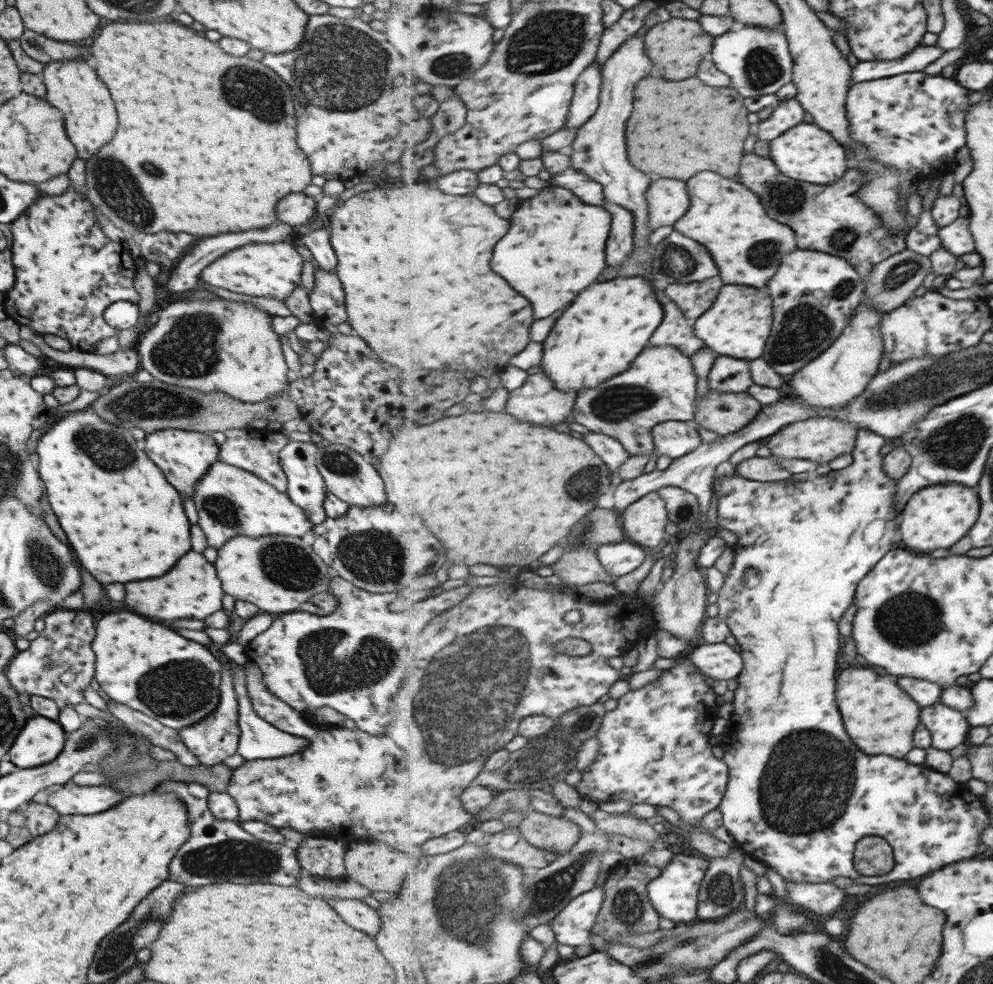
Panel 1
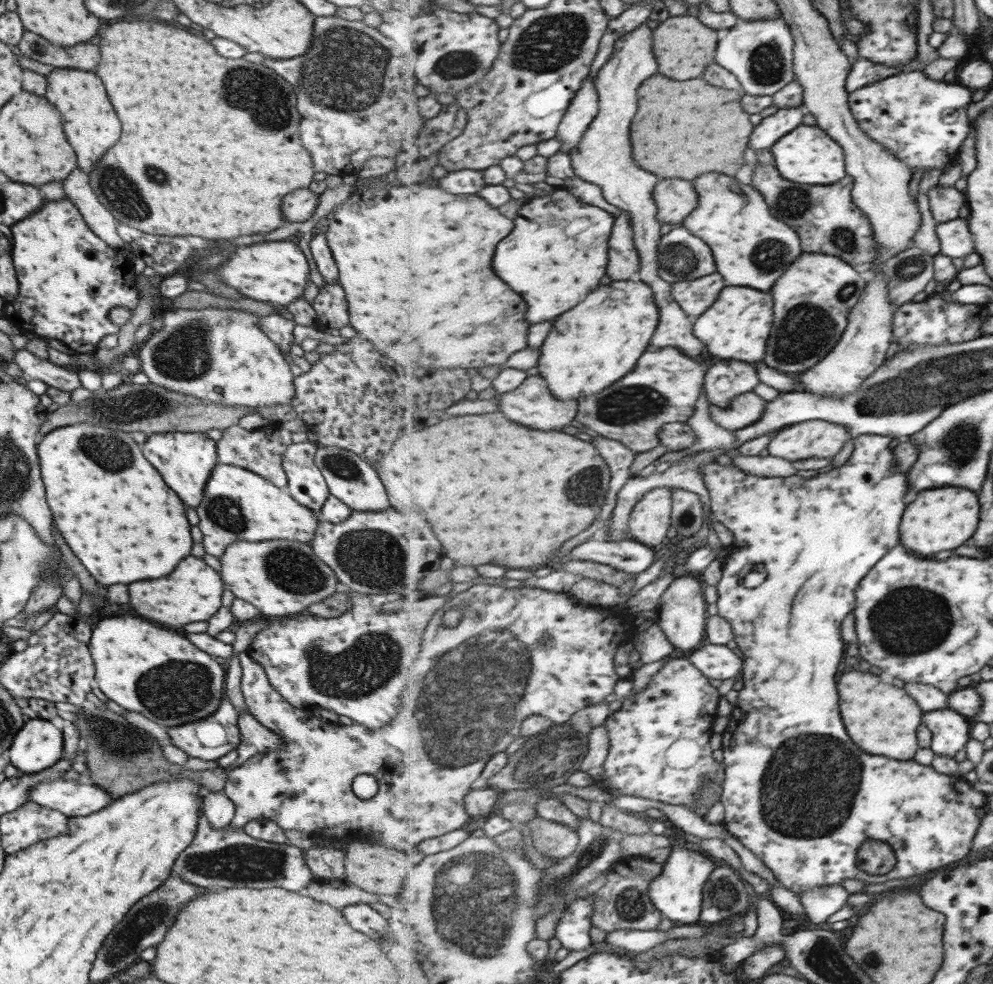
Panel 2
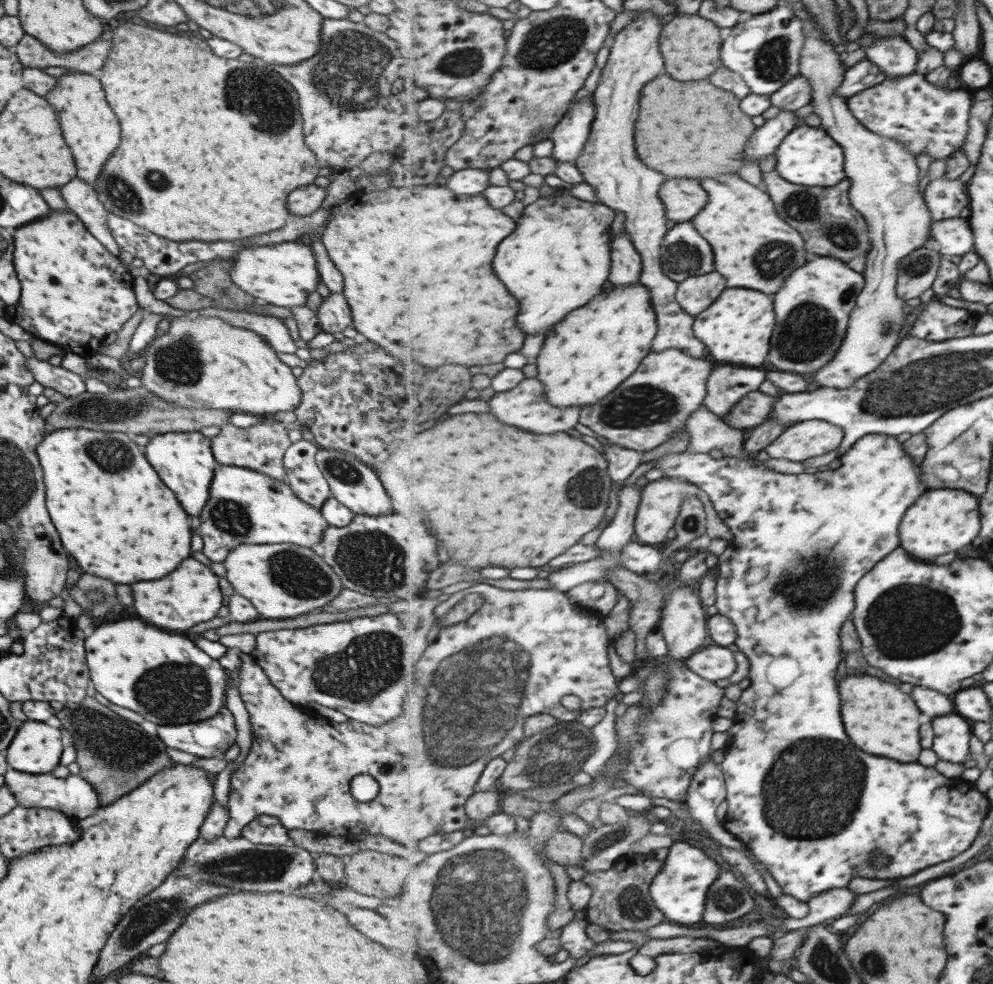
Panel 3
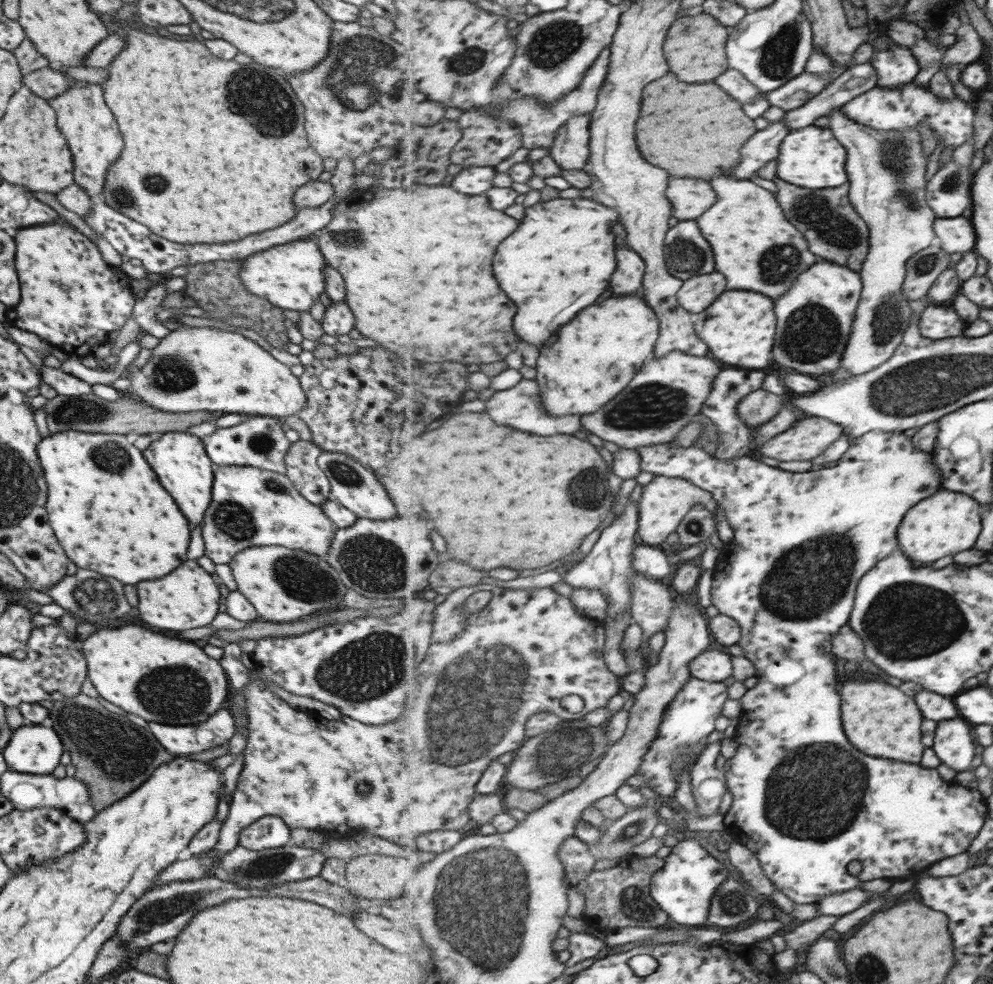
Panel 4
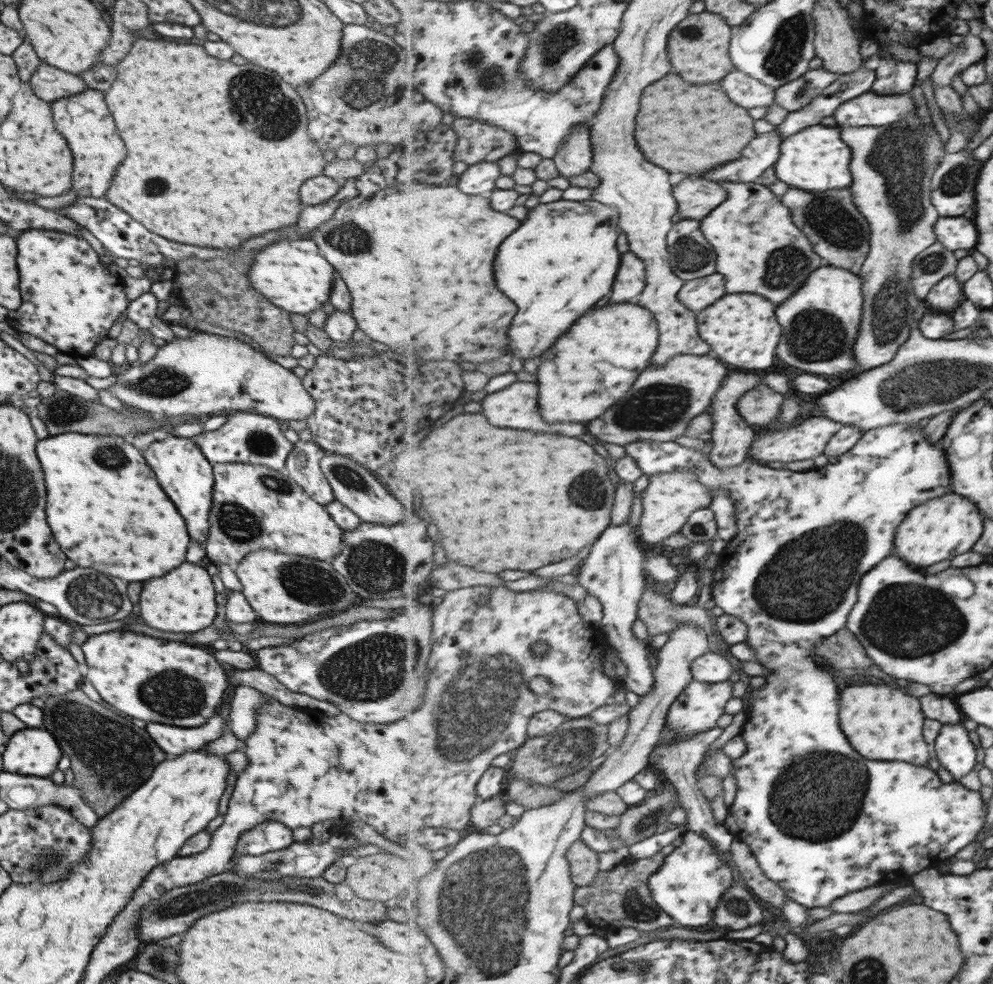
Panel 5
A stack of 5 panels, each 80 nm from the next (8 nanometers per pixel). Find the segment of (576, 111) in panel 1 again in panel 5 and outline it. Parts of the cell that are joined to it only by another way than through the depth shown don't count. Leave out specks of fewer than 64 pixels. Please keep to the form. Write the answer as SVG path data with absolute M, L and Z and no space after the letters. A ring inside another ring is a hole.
M587 125L574 126L553 159L566 179L589 171L594 159L590 128Z

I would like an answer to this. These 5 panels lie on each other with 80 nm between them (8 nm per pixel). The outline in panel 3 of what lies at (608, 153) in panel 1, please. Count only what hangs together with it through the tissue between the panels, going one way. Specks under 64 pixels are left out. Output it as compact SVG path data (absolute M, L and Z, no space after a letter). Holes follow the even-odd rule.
M649 9L640 10L640 16L614 38L609 62L603 68L594 94L597 114L583 149L584 153L581 153L575 165L585 177L585 181L596 188L601 204L627 214L626 231L632 236L632 241L644 262L639 282L653 290L653 306L657 306L659 314L659 334L657 342L653 342L653 351L663 352L679 348L695 356L693 348L697 342L697 358L703 358L707 346L693 336L695 318L687 314L676 299L679 282L664 273L662 249L665 235L668 233L668 218L659 190L665 182L665 176L657 170L647 168L637 158L635 150L635 122L639 118L641 90L645 88L645 82L651 82L659 74L665 74L665 60L660 51L660 40L664 31L661 20L662 18Z

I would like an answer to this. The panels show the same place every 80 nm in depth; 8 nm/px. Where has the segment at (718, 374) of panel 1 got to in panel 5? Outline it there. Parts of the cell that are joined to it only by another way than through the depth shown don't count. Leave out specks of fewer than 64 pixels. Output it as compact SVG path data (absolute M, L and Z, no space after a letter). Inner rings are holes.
M731 372L729 378L725 380L725 384L721 386L721 390L717 392L713 404L708 408L714 424L711 430L713 446L709 455L718 468L728 469L742 465L747 460L747 454L750 453L752 444L756 442L755 430L750 428L745 418L741 416L740 410L737 408L737 402L743 395L747 395L749 391L755 389L755 386L759 386L759 384L761 384L761 376L757 376L757 374Z

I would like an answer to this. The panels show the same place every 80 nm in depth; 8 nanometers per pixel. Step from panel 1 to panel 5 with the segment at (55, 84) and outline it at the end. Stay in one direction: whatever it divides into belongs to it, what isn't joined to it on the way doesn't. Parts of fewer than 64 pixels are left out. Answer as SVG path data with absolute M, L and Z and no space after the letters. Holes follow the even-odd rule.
M85 87L81 92L50 102L55 130L67 140L73 154L73 180L71 188L78 197L103 197L108 189L113 170L125 156L125 148L113 126L111 114L101 91Z

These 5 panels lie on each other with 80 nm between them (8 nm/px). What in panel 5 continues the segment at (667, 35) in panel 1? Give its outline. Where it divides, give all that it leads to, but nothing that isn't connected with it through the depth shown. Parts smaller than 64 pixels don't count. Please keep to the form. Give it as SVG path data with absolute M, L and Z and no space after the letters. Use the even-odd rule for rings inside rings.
M704 10L702 13L689 15L685 21L673 29L668 40L669 58L673 58L673 68L687 82L695 84L711 84L725 78L735 70L731 62L730 42L733 27L720 14Z

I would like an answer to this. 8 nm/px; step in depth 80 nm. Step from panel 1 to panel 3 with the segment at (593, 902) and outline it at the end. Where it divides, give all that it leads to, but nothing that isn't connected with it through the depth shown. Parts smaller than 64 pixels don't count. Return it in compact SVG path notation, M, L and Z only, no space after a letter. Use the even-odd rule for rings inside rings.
M579 910L579 912L575 913L575 920L571 920L571 924L567 924L567 927L564 927L557 934L561 939L563 948L565 948L573 958L581 958L581 956L584 956L588 959L594 956L591 950L593 950L597 944L595 944L590 936L587 936L587 932L585 932L589 924L588 913L584 910Z

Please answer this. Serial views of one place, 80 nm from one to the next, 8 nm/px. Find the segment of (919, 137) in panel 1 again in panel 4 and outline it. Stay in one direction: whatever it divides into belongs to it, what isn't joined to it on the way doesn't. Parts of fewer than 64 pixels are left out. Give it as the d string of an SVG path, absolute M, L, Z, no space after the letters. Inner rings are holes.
M911 81L900 87L882 87L877 85L850 100L842 106L845 114L852 121L873 127L876 130L907 130L917 128L919 124L929 124L943 148L956 149L973 138L973 120L975 105L955 96L952 99L941 99L935 96L928 87L921 87Z

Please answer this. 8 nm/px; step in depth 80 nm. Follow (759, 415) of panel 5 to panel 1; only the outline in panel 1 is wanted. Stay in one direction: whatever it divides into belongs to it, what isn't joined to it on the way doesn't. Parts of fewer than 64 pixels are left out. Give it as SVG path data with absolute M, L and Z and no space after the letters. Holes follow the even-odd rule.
M709 390L705 398L696 400L696 413L694 422L709 431L717 433L717 435L728 436L745 429L749 424L752 424L757 418L757 415L762 411L764 406L758 399L755 399L747 392L739 394L723 394L723 392L713 392Z

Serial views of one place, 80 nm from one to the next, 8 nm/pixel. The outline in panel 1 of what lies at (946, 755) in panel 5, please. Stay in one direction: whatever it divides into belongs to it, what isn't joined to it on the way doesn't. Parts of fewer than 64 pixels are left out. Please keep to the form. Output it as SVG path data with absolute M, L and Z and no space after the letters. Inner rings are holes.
M937 703L921 712L923 724L932 732L933 747L939 750L953 750L968 739L972 729L968 718L960 710Z

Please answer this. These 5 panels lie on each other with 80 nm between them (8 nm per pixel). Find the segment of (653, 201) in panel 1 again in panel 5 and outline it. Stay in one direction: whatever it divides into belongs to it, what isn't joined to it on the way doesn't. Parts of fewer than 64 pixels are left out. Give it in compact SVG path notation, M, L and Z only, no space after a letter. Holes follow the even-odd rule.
M685 178L673 188L673 194L678 202L678 215L683 219L701 220L727 200L727 190L705 178Z

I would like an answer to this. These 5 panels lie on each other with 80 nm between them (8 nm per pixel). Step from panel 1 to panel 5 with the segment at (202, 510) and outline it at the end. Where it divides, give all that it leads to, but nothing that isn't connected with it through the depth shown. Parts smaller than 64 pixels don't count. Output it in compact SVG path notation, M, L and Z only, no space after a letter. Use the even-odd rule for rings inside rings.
M212 464L212 508L204 553L211 563L233 567L248 552L259 549L330 563L342 549L342 530L322 505L309 499L285 471L258 464Z

